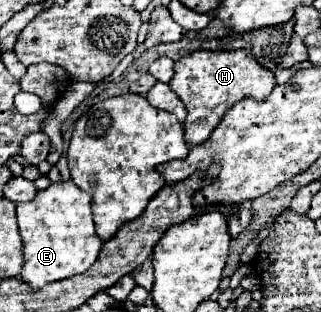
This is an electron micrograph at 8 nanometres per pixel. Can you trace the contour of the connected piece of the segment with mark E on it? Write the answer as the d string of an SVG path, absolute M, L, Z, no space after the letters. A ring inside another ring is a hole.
M70 180L50 184L50 188L38 192L34 200L18 204L18 228L24 244L24 266L18 276L22 282L38 290L44 284L84 274L96 262L102 240L94 232L90 200L90 194L78 190Z

